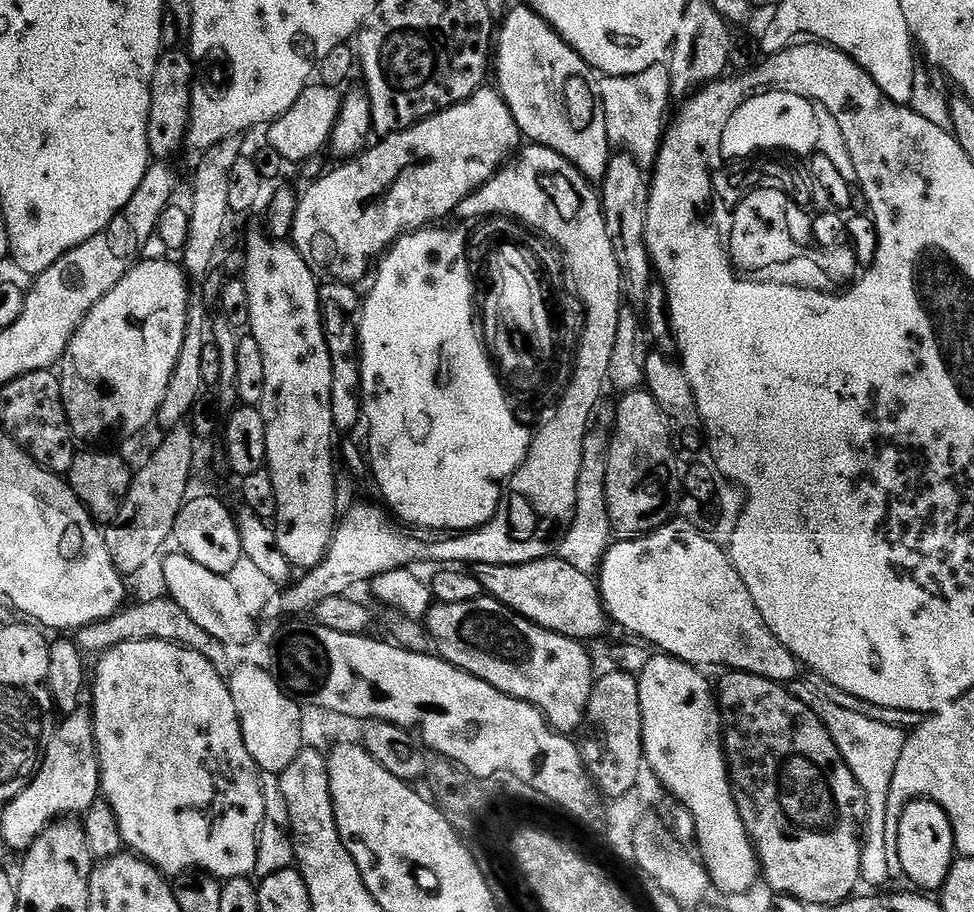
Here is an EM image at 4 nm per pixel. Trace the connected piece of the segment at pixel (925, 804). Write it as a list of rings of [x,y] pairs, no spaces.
[[[911,800],[908,803],[898,825],[898,855],[906,880],[917,884],[920,887],[917,889],[939,890],[944,887],[958,853],[952,823],[941,804],[935,804],[932,800]]]

